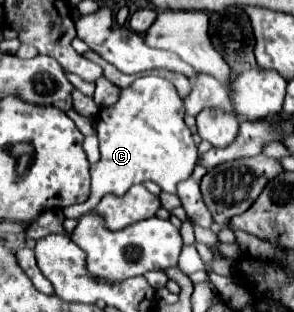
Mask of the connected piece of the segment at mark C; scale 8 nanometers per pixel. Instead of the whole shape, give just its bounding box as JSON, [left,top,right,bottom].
[63,74,197,218]

